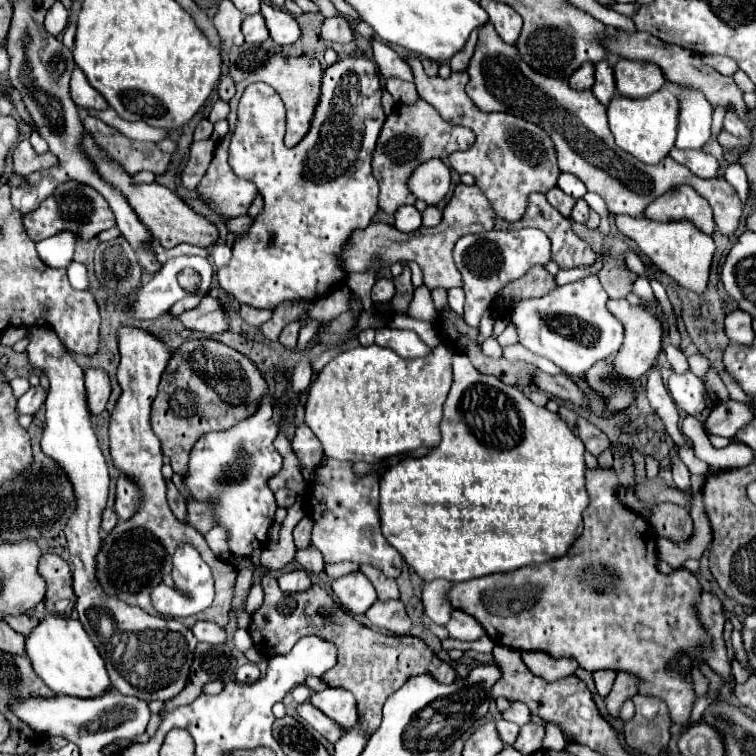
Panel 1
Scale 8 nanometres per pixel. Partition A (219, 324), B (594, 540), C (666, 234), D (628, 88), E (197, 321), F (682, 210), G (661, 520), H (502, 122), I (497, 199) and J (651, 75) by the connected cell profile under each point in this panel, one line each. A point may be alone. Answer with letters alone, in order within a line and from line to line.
A E
B
C
D J
F
G
H I

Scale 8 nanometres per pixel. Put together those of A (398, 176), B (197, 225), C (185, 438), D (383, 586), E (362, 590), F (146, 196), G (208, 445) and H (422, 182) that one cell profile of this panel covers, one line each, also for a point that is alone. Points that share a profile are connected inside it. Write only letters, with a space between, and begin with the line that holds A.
A
B F
C
D
E
G
H

